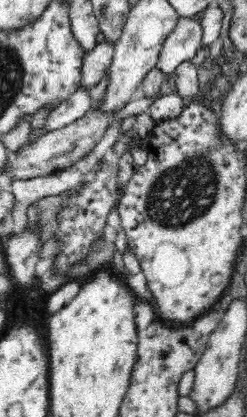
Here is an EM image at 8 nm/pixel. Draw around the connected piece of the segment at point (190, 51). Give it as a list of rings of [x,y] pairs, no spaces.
[[[180,17],[177,26],[166,36],[156,67],[162,73],[174,72],[184,61],[191,60],[198,49],[202,39],[202,26],[200,21],[193,18]]]

